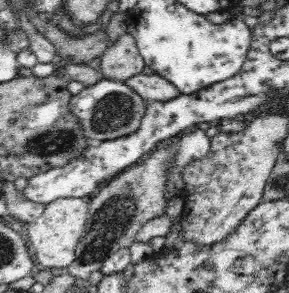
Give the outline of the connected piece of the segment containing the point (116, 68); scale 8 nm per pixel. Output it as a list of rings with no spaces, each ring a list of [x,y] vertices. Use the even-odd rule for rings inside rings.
[[[128,32],[118,37],[118,40],[100,56],[100,76],[111,80],[126,80],[142,74],[145,61],[140,56],[134,37]]]

